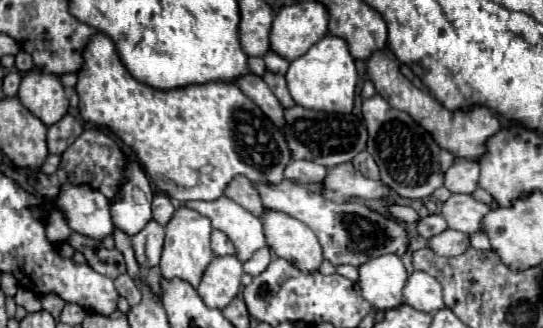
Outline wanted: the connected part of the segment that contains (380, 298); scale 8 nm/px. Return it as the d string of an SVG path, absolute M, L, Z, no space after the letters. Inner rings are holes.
M385 254L377 260L367 260L357 268L359 272L359 288L367 302L371 302L379 310L395 308L403 304L403 286L407 282L407 270L403 262L393 256Z

